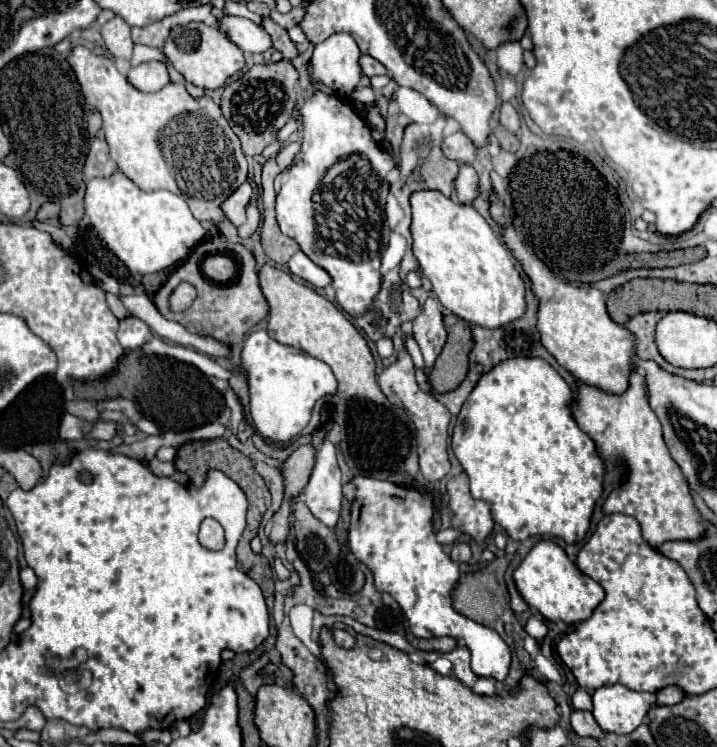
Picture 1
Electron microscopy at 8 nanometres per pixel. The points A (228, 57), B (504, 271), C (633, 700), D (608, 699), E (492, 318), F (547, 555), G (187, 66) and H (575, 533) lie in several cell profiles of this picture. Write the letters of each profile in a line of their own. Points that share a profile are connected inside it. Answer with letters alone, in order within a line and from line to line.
A G
B E
C D
F
H

